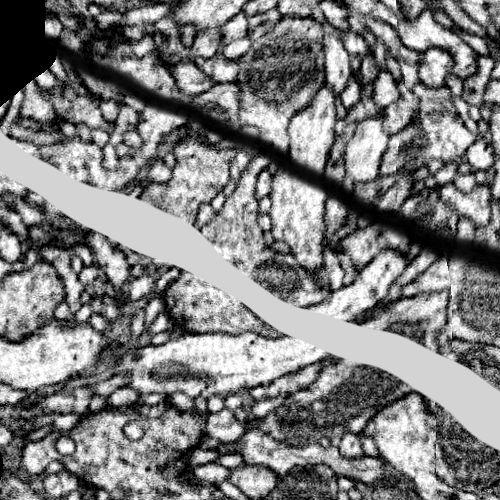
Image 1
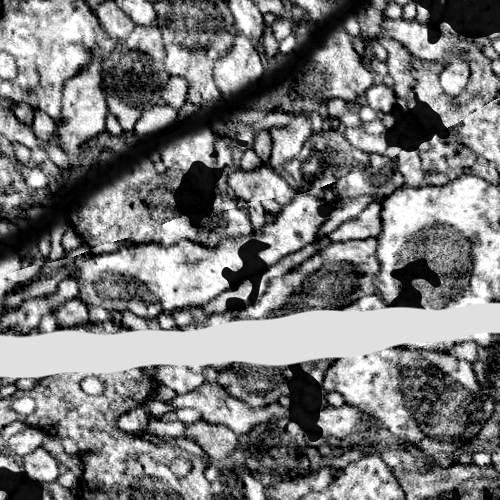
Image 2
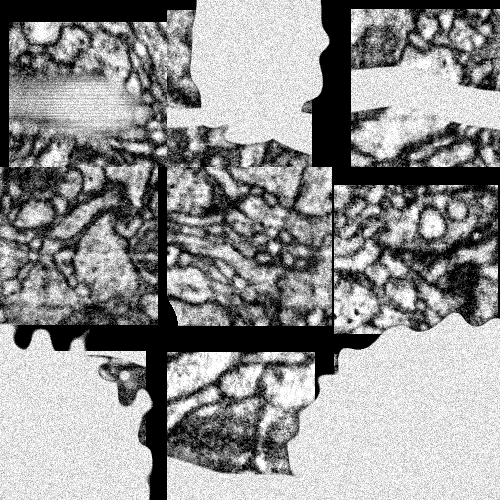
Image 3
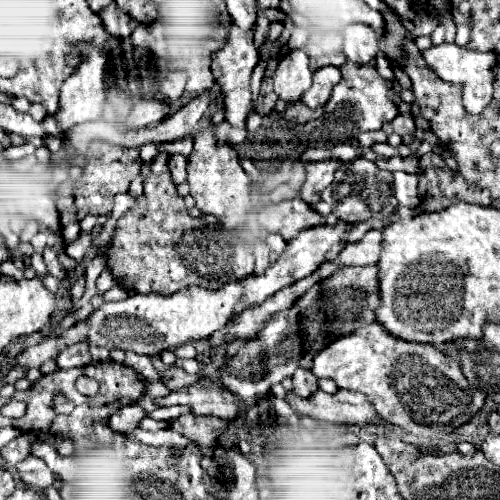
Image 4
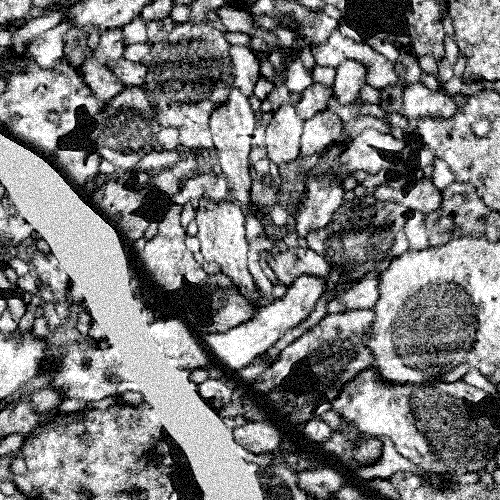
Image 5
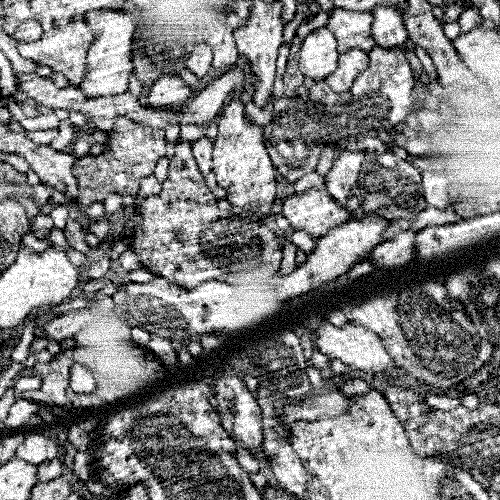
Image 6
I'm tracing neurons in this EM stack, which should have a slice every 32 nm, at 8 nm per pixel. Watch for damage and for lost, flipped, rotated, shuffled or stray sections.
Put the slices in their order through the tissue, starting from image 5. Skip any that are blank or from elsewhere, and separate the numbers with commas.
5, 1, 2, 4, 6, 3

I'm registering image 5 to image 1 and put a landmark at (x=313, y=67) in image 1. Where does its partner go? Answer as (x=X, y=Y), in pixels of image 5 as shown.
(x=218, y=70)

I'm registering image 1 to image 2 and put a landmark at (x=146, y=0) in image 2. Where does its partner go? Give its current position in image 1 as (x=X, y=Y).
(x=229, y=57)

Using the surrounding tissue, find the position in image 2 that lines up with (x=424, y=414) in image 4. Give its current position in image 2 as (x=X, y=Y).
(x=434, y=424)

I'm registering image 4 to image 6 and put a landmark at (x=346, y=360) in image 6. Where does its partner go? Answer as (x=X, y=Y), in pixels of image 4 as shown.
(x=339, y=421)

